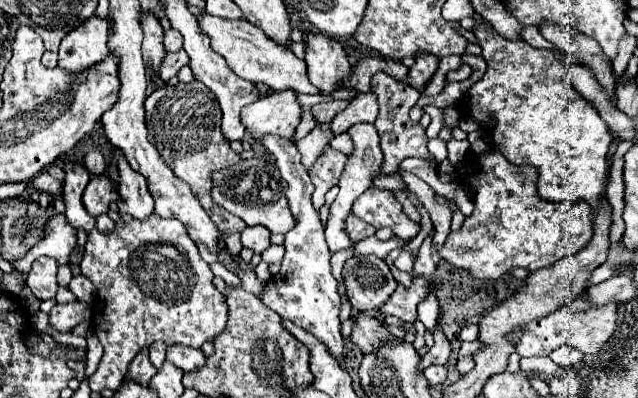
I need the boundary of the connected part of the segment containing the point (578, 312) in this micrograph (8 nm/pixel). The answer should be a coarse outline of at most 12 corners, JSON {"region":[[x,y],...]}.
{"region":[[585,298],[513,332],[519,356],[569,344],[597,354],[617,328],[617,304]]}

